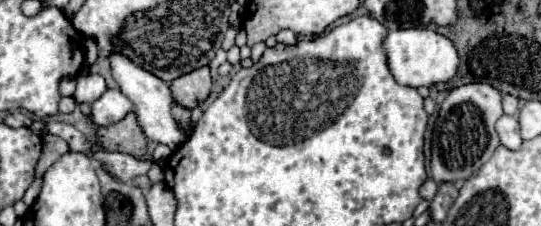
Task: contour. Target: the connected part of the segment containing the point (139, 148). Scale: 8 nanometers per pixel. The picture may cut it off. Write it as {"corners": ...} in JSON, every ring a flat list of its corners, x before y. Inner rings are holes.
{"corners":[[134,112,116,124,96,130,96,144,108,152,124,152,134,158,142,158,146,152,146,142,148,140,140,130]]}

